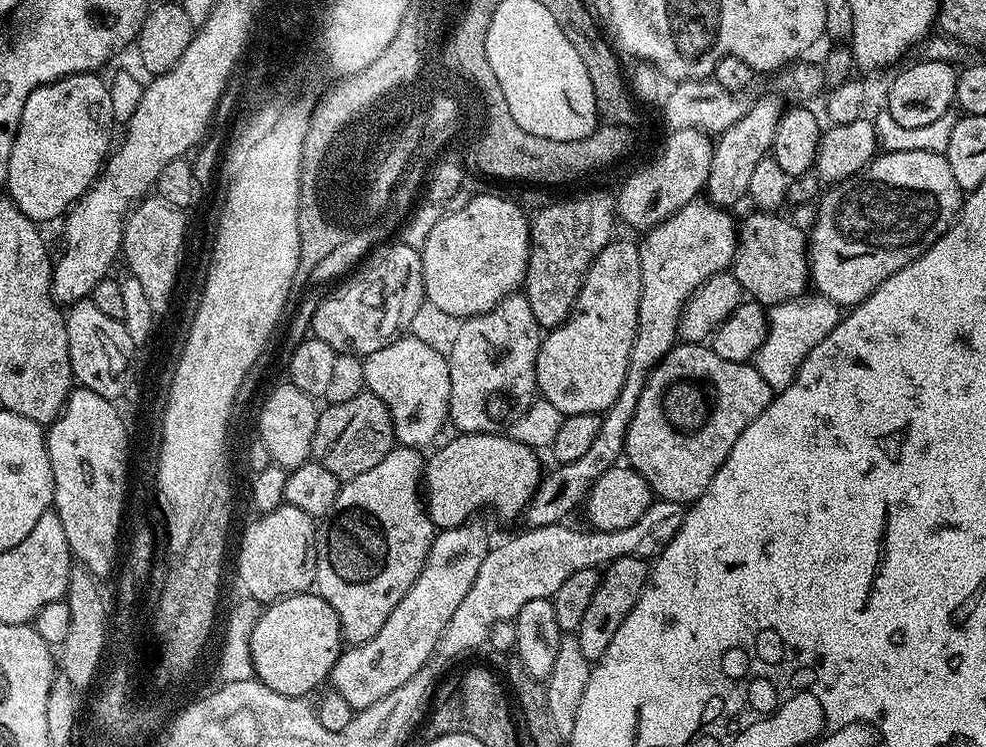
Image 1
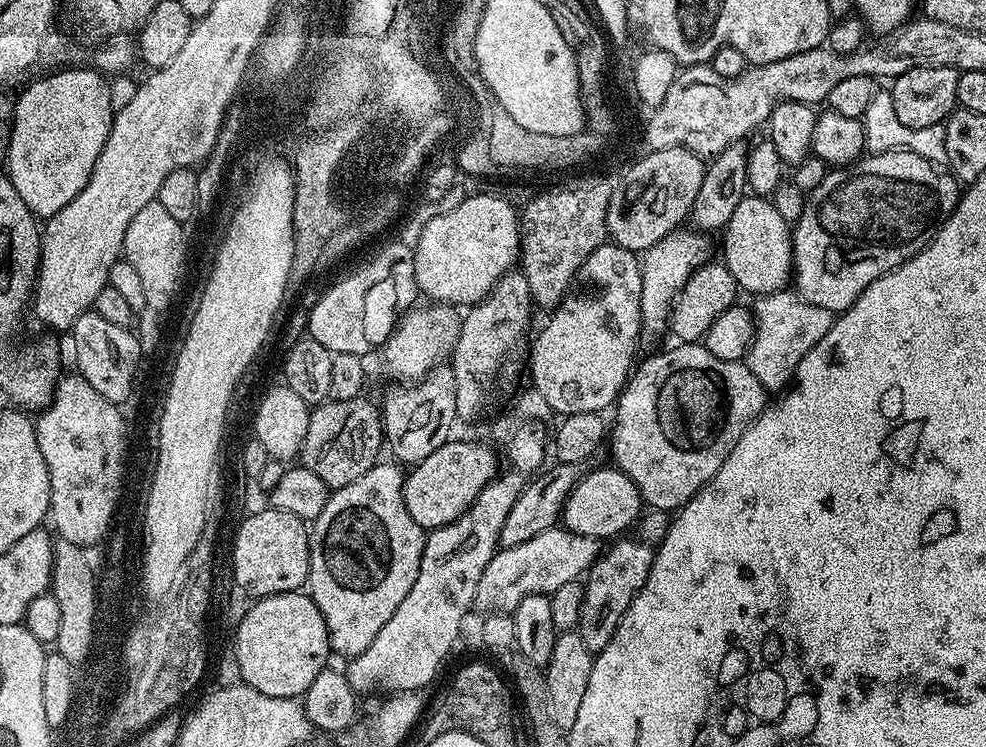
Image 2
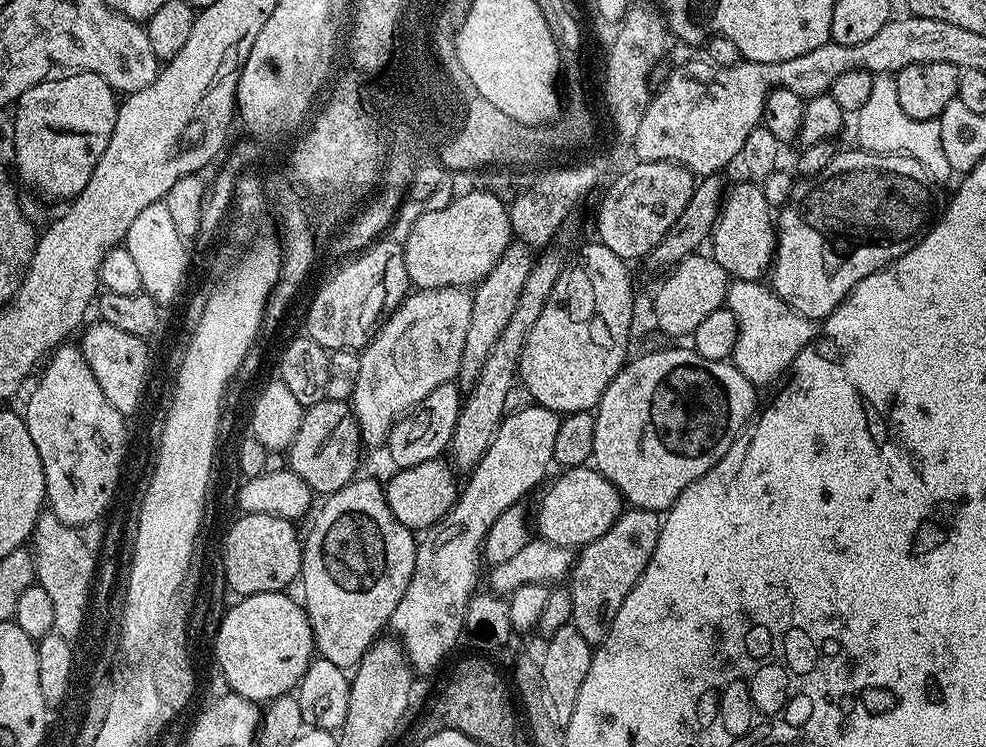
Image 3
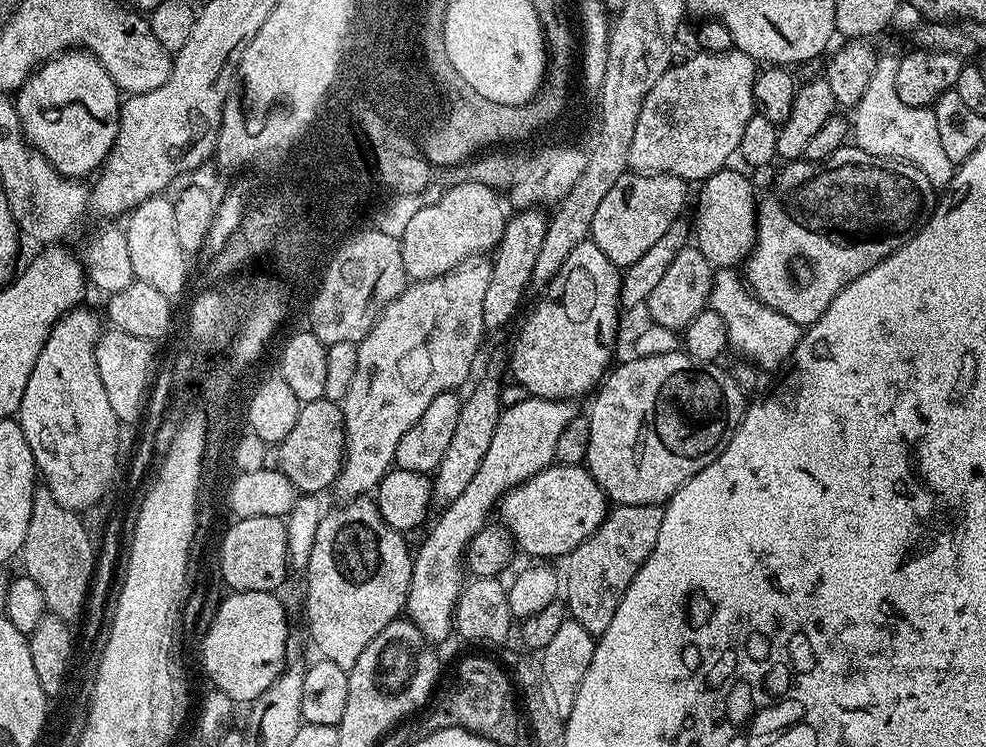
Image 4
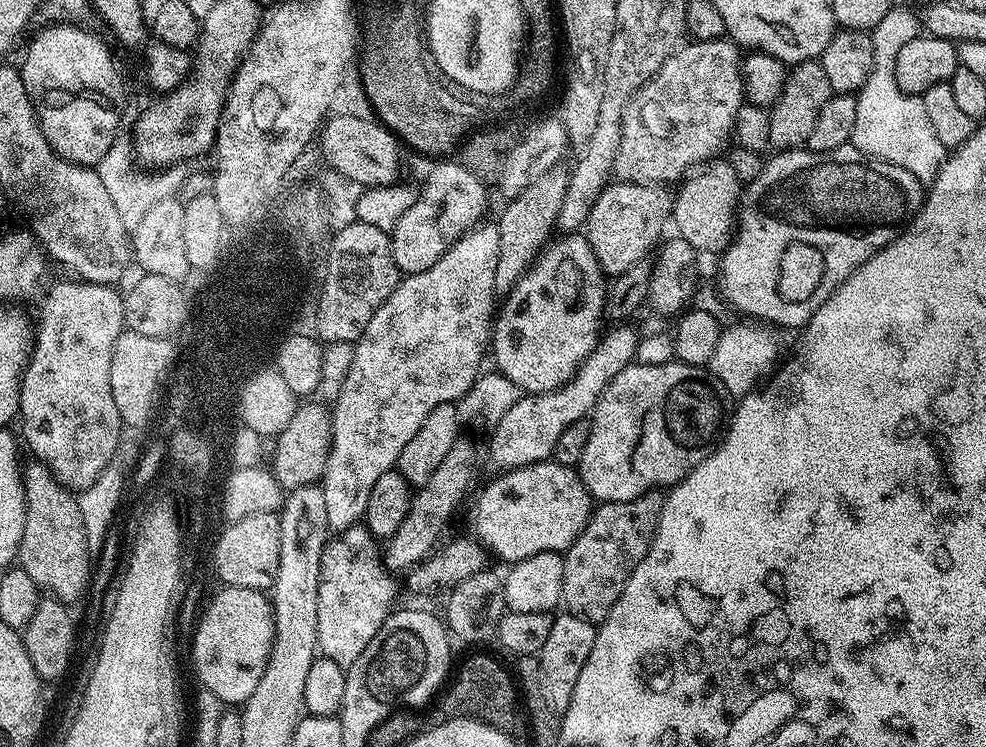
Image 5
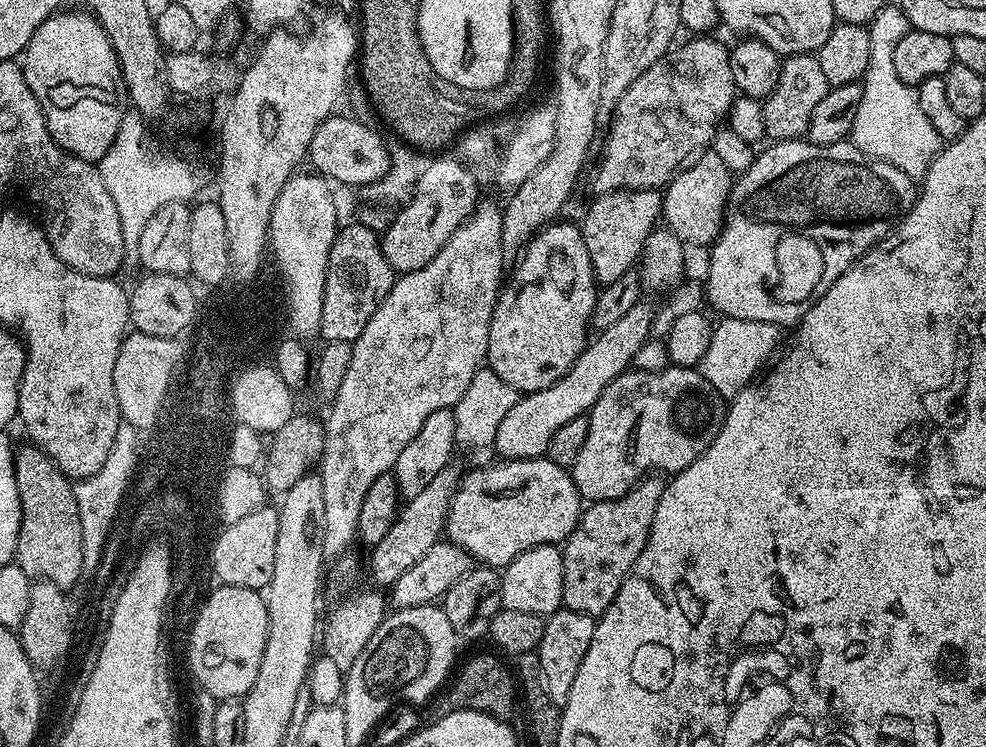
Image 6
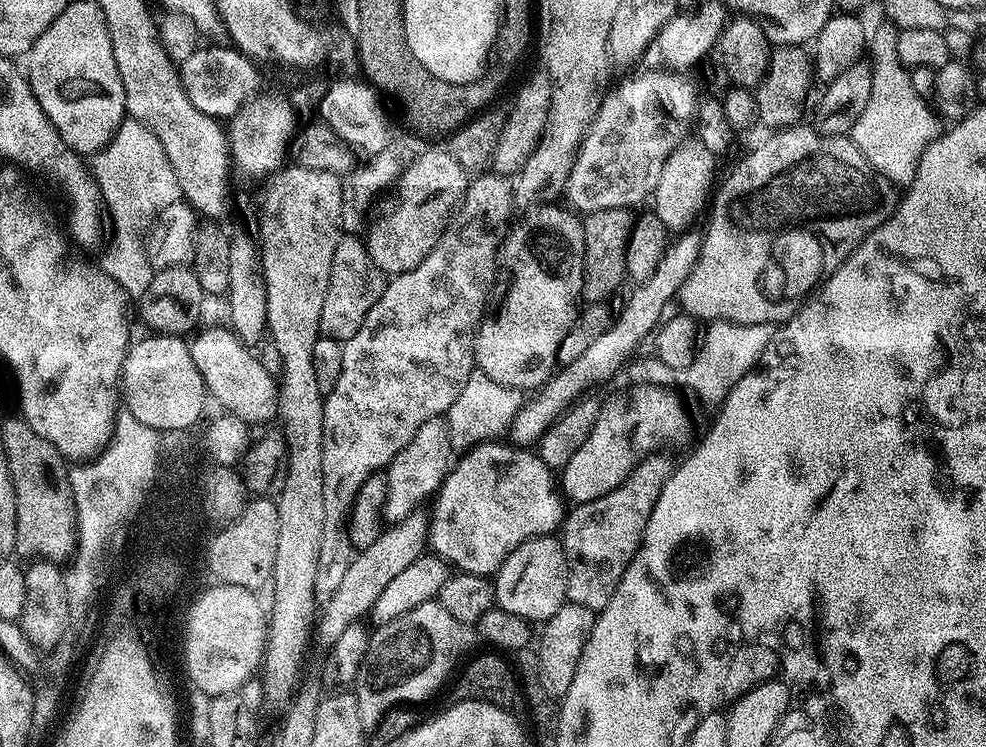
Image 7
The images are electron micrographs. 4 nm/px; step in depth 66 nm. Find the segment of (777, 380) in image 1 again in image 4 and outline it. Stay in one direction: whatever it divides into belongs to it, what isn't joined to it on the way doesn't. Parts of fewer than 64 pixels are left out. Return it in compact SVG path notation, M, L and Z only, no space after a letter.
M720 268L713 273L711 294L709 296L709 309L716 312L726 323L729 347L746 356L755 367L759 369L774 370L780 364L784 365L791 359L792 352L803 336L801 325L786 318L780 311L767 307L745 286L741 275L733 268Z

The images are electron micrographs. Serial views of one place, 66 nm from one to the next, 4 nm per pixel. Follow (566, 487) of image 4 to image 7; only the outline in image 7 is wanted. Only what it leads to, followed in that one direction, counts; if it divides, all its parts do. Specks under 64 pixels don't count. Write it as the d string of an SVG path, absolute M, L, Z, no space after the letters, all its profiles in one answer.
M489 442L467 449L461 456L464 457L455 461L444 485L434 497L436 506L430 510L428 528L430 548L435 555L448 561L453 569L491 577L505 558L522 546L522 542L551 536L563 525L566 500L558 487L557 473L542 462L539 454L527 447L513 446L508 442Z

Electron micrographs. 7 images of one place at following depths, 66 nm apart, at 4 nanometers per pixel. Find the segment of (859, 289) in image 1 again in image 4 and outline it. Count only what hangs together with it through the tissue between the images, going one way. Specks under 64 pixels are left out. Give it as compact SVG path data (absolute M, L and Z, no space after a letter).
M845 146L834 154L830 154L830 158L823 161L821 168L824 169L817 176L812 176L813 165L803 158L785 163L783 167L784 169L777 174L772 189L765 196L763 193L759 197L756 205L756 245L752 248L752 255L743 265L742 276L753 296L756 296L767 307L780 311L786 318L792 319L796 324L807 326L818 318L822 318L826 306L830 306L830 302L834 302L838 293L847 284L854 282L854 278L866 274L866 270L878 266L878 262L882 262L890 254L894 254L894 250L898 250L907 240L914 238L914 234L918 234L922 230L922 226L936 210L938 190L932 185L930 178L926 178L926 174L922 174L922 170L918 170L914 165L901 160L891 160L874 154L866 154L855 146Z

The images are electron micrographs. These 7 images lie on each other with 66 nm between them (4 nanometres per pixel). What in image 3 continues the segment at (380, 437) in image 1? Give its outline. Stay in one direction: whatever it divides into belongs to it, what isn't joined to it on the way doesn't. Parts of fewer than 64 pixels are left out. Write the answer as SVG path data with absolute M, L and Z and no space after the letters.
M326 398L305 407L298 434L294 434L294 442L286 450L287 467L298 474L298 478L302 478L302 482L306 482L313 493L331 494L357 479L360 448L362 449L360 423L353 416L351 407L343 400Z

